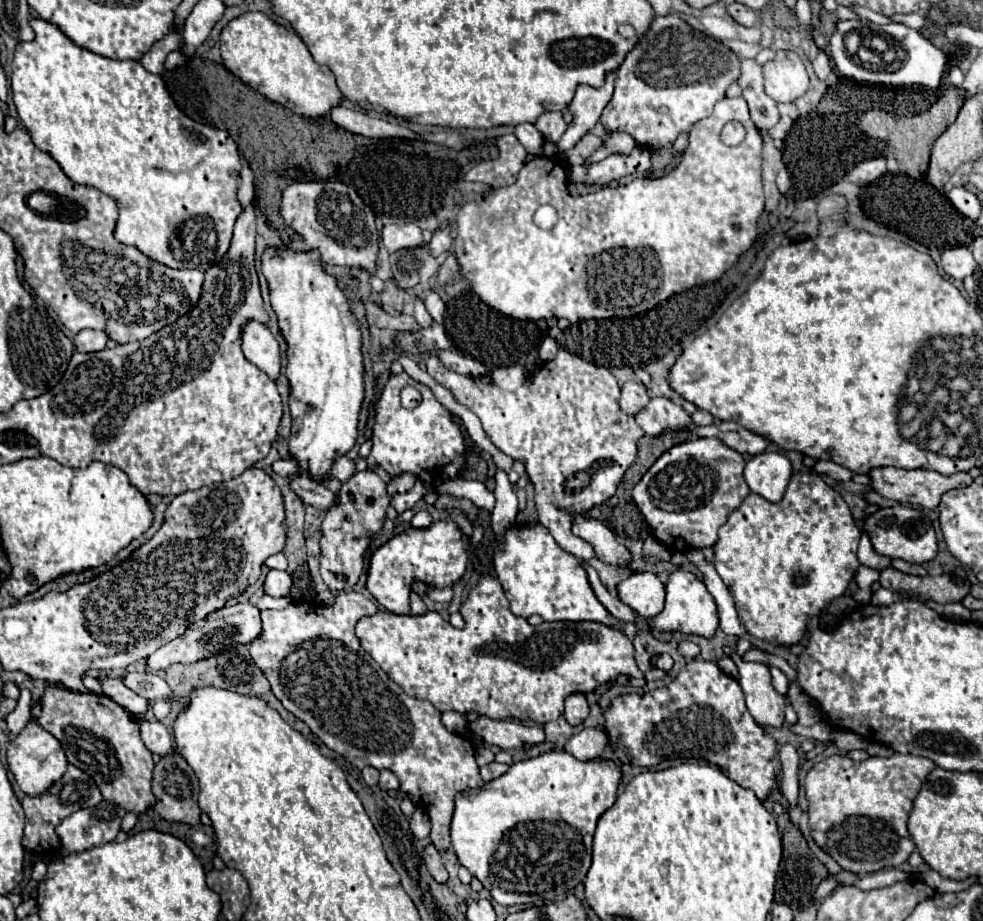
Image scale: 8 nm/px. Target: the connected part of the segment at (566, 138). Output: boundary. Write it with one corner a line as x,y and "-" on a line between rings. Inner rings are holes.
606,73
606,81
602,87
590,87
590,85
578,85
576,95
570,103
570,111
574,115
574,121
568,125
566,133
558,141
560,151
572,149
584,133
588,133
602,115
602,109
610,103
610,97
614,93
614,77
616,73

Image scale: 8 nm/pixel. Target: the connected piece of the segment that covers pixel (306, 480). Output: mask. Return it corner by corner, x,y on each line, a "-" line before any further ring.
304,475
290,477
290,489
302,499
304,505
314,505
318,509
328,509
330,505
334,505
334,493
326,489
322,483
312,481
310,477

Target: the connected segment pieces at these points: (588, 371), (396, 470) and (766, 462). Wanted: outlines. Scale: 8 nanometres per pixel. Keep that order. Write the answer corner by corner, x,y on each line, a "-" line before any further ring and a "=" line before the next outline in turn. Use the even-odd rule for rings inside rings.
560,349
556,359
544,363
532,375
522,365
514,365
514,367
500,367
492,371
488,377
472,379
456,371
450,371
448,367
442,365
442,361
436,355
430,355
426,359
426,367
428,373
438,383
448,387
460,403
468,405
480,417
482,427
490,437
490,441
502,453
510,455
514,461
520,461
526,467
526,473
536,493
538,521
550,531
556,543
582,561
592,559
594,557
592,547
580,537
572,535
570,531
572,519
574,515
586,515
592,507
602,505
606,499
610,499
616,493
616,487
622,481
626,469
636,459
636,445
644,435
642,429
638,429
634,417
626,415
620,409
618,405
620,385
616,377
610,373
610,369
584,361
566,349
=
404,371
390,375
378,403
372,425
372,451
366,459
368,469
382,467
390,477
412,473
426,487
436,491
444,481
456,479
466,469
466,447
460,425
454,423
452,413
436,399
436,395
422,383
408,377
-
414,387
422,395
422,403
414,409
406,409
400,403
400,391
=
760,453
746,463
744,479
752,493
778,503
788,487
792,463
780,453

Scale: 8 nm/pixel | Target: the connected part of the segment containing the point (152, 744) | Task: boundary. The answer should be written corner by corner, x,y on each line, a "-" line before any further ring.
140,719
140,733
142,733
142,739
146,743
146,747
164,757
166,753
174,753
174,741
172,741
172,735
166,731
166,727
158,721
146,721
146,719

